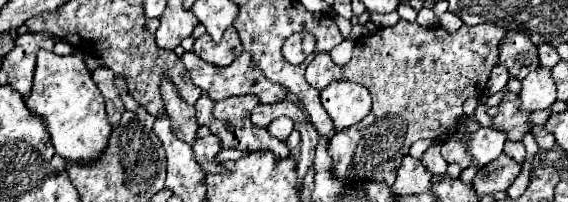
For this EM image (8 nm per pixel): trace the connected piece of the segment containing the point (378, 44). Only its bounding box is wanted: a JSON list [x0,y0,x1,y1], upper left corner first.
[306,18,504,186]

